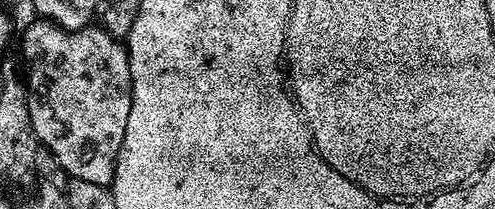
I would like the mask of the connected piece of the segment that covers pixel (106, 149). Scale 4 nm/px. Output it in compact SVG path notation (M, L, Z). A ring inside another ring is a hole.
M34 21L23 30L23 58L27 61L25 81L29 100L29 120L33 120L33 132L39 137L40 143L46 150L53 152L53 156L57 156L61 168L68 176L110 187L111 182L115 179L115 165L119 159L119 153L123 150L125 124L129 124L129 108L131 107L131 57L127 54L126 45L99 24L83 26L79 30L63 30L54 22Z

